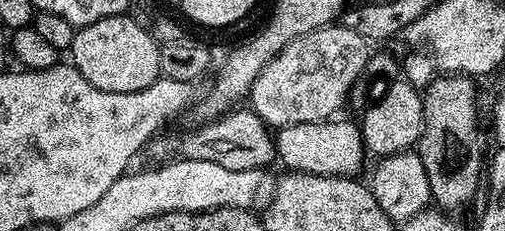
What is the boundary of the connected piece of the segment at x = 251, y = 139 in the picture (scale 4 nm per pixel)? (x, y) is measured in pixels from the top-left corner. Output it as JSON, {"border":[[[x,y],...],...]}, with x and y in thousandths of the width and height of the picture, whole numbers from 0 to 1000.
{"border":[[[465,468],[422,519],[402,524],[400,545],[360,580],[354,597],[307,589],[293,619],[305,693],[420,693],[461,736],[515,736],[545,697],[543,580],[537,550],[511,489],[493,468]]]}

